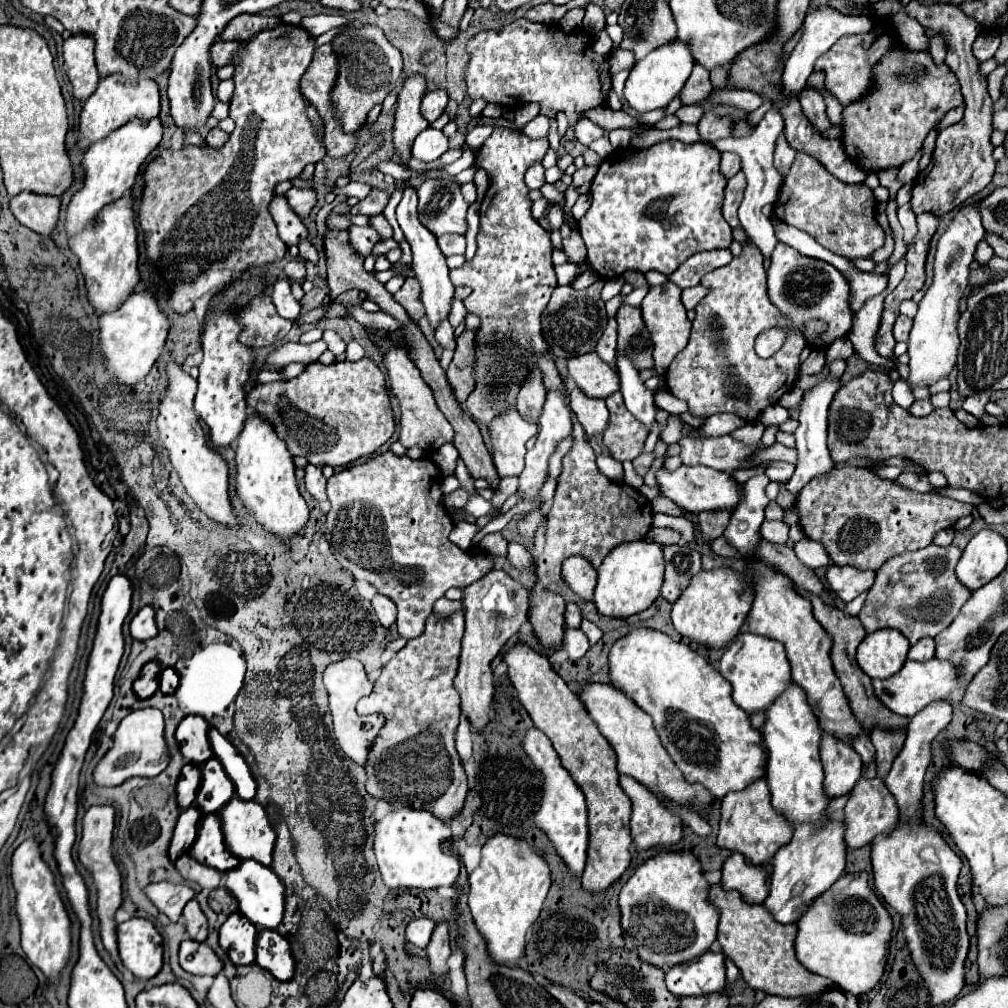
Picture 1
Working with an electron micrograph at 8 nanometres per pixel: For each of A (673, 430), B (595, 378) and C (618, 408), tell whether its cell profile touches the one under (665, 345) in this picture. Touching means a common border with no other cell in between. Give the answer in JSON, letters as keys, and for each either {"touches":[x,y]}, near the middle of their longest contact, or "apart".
{"A":"apart","B":"apart","C":"apart"}

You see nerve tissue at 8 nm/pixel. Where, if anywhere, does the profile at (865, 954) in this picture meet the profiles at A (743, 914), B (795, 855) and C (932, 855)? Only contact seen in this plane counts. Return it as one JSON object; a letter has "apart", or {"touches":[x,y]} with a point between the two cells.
{"A":{"touches":[804,965]},"B":{"touches":[819,895]},"C":{"touches":[880,897]}}

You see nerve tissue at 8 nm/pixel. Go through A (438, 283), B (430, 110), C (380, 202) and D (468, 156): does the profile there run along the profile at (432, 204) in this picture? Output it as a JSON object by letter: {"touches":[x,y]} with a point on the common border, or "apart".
{"A":{"touches":[420,218]},"B":"apart","C":"apart","D":{"touches":[446,174]}}

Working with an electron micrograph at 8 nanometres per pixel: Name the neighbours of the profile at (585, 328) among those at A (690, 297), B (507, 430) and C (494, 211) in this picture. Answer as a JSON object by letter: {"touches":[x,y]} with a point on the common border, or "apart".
{"A":"apart","B":"apart","C":{"touches":[540,318]}}

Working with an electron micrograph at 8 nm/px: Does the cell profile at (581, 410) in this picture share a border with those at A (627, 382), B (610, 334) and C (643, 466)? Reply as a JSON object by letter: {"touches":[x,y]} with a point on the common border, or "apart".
{"A":"apart","B":"apart","C":"apart"}

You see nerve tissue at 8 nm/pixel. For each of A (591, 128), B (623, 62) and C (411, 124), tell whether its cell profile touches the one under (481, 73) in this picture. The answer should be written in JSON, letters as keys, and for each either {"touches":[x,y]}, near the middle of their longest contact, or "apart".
{"A":{"touches":[575,127]},"B":{"touches":[609,65]},"C":"apart"}

